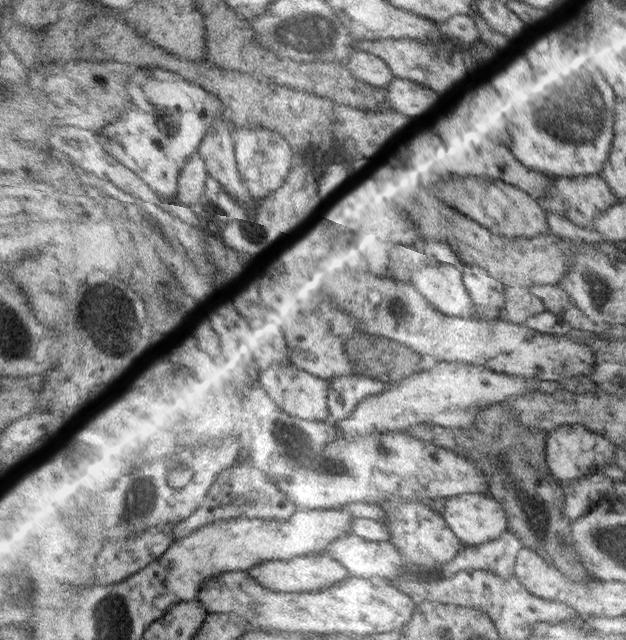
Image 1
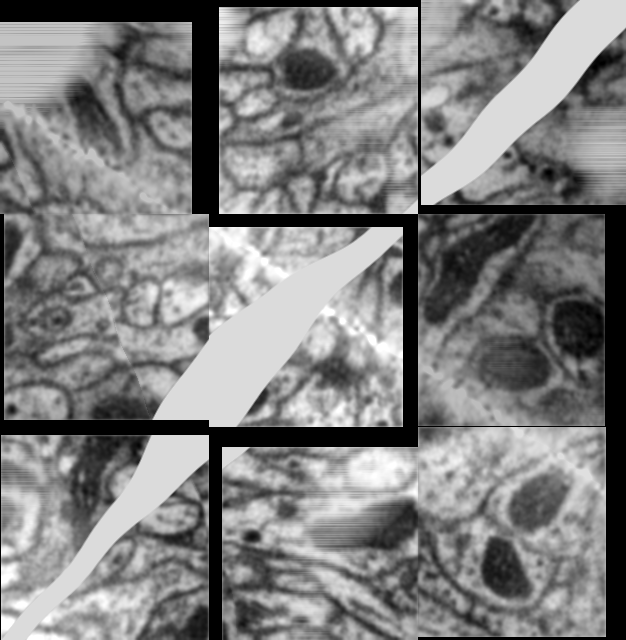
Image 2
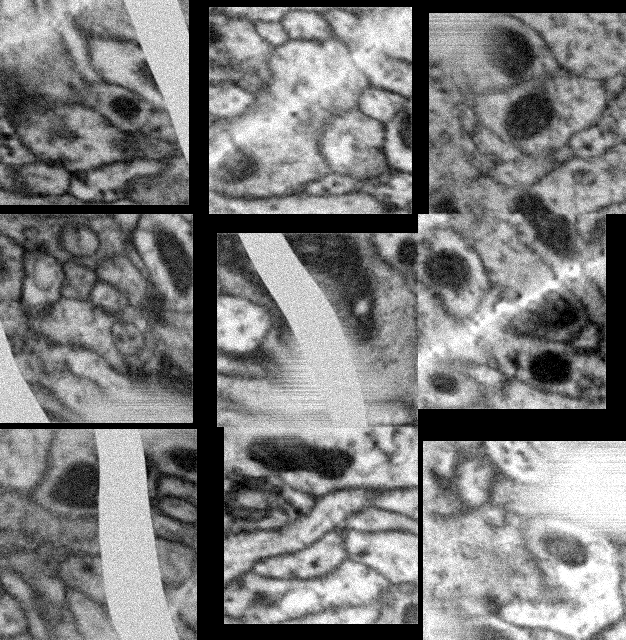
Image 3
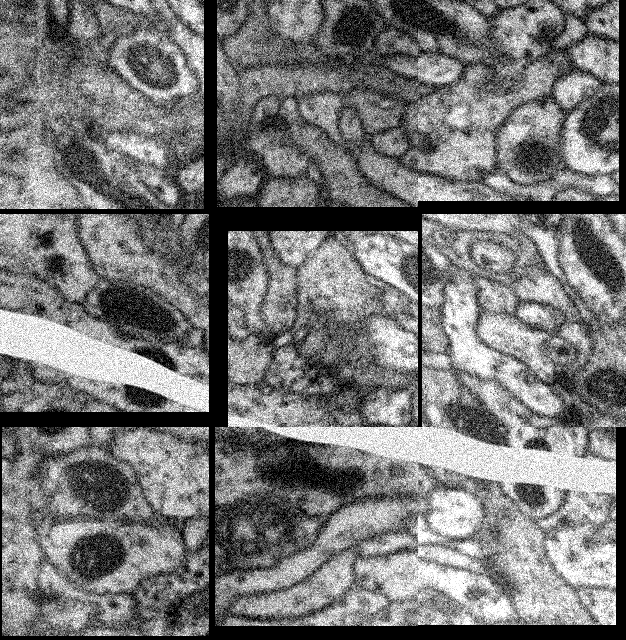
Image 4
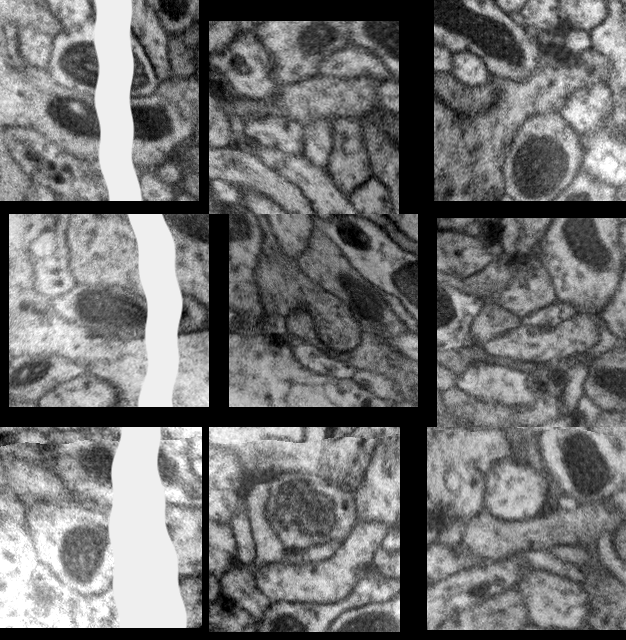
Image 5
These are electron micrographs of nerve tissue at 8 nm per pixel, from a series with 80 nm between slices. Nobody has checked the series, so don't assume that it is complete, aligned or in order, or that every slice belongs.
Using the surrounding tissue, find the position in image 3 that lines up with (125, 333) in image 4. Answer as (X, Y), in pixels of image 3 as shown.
(522, 330)

